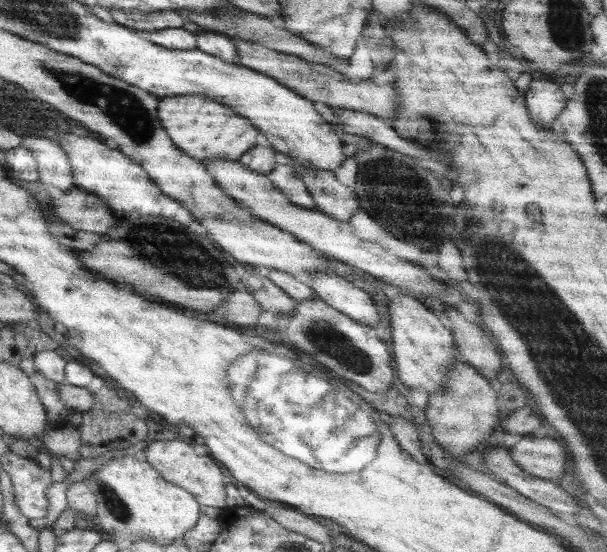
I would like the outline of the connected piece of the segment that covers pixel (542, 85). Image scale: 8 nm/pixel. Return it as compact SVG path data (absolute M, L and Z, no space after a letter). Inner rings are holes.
M533 78L529 84L525 92L527 111L539 127L551 129L553 119L565 107L569 93L563 89L564 87L559 87L555 82L551 83L543 78Z

